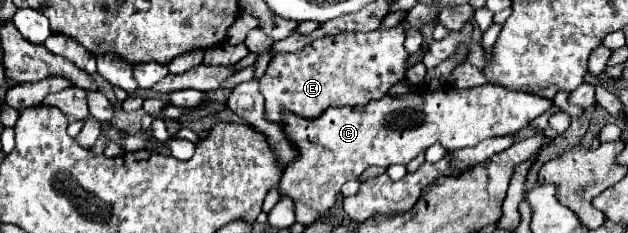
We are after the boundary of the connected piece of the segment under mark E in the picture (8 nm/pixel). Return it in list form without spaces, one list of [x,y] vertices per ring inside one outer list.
[[[398,25],[370,33],[336,33],[316,39],[300,51],[274,53],[260,79],[260,93],[266,99],[266,119],[282,123],[284,111],[304,119],[316,119],[328,107],[364,107],[372,99],[382,99],[392,85],[406,77],[408,51],[402,29]]]

